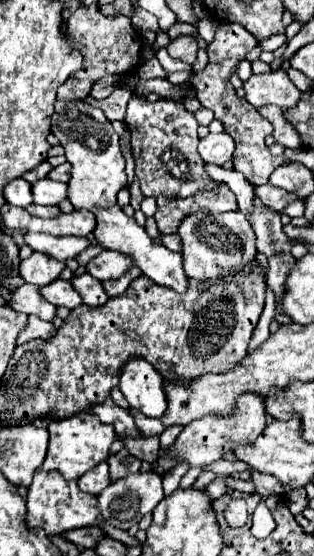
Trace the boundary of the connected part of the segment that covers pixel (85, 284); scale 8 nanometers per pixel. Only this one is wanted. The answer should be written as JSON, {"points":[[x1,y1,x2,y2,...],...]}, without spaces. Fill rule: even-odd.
{"points":[[84,273,84,275,80,275,80,277,72,277,70,281,72,281,74,289,80,293,82,301,84,301,86,305,90,305,90,307,100,307,100,305,104,305,104,303,108,301,106,291,102,289,102,283,100,283,96,277,90,277,88,273]]}

